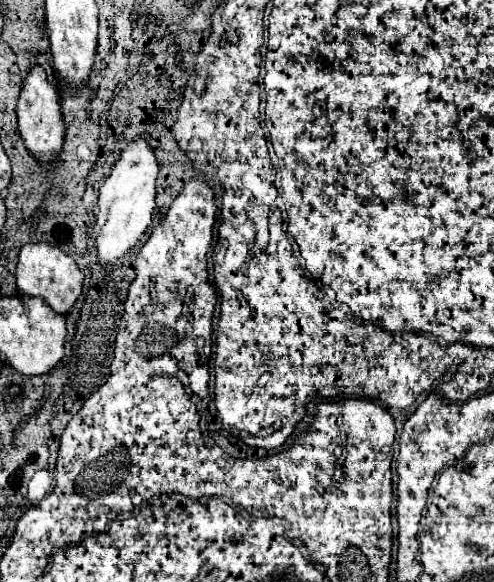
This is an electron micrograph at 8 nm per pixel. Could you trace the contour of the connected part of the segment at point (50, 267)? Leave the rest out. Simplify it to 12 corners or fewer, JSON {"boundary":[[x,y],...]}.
{"boundary":[[28,243],[16,265],[18,293],[60,315],[80,297],[74,259]]}

